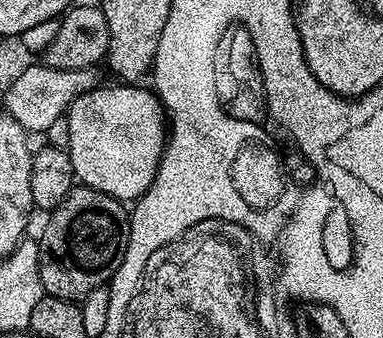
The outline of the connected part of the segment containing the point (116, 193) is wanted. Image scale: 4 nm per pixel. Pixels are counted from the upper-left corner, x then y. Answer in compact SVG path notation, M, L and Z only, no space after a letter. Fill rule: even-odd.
M106 85L95 87L89 93L77 97L77 101L73 101L65 116L65 124L67 123L65 147L70 154L76 180L82 186L92 187L120 201L134 201L147 192L157 173L169 134L169 124L163 104L154 90L147 88L146 91L143 85L115 86L119 87Z

